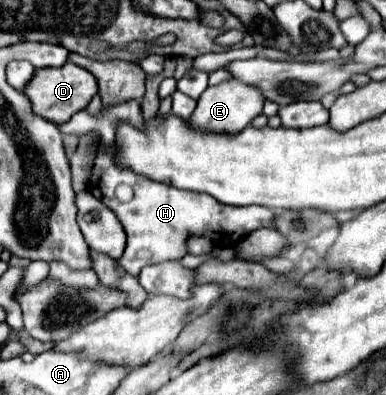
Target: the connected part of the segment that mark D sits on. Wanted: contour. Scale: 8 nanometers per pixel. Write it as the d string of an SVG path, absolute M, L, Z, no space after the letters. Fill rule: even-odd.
M65 63L63 67L57 67L57 69L37 69L27 89L23 89L23 93L27 93L27 97L31 99L35 113L39 113L41 117L57 125L67 123L71 115L85 109L89 101L97 95L97 91L99 91L97 79L87 69L73 65L73 63Z

